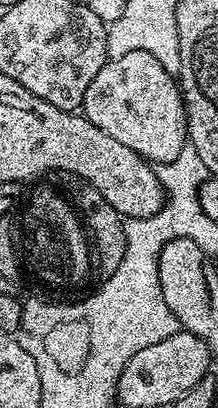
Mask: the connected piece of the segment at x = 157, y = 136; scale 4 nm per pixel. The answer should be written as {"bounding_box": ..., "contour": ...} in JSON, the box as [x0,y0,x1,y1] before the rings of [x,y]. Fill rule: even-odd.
{"bounding_box":[83,50,187,165],"contour":[[[143,50],[121,52],[105,61],[103,70],[95,74],[91,86],[87,86],[83,115],[103,134],[111,134],[123,146],[135,150],[143,159],[154,165],[166,164],[179,158],[181,151],[187,146],[187,115],[185,112],[185,97],[182,96],[174,73],[168,72],[159,62],[159,58],[151,58]]]}

